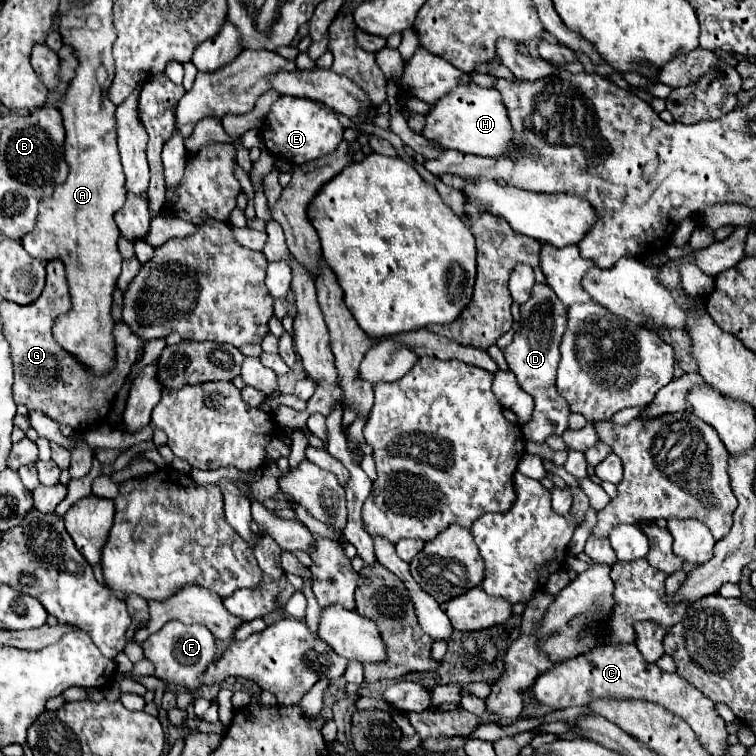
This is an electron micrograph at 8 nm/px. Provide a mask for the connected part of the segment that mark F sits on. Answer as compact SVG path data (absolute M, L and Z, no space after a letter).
M170 620L170 624L166 624L162 630L148 636L142 642L142 648L144 648L144 656L156 666L156 672L154 672L156 678L168 684L180 684L186 688L198 688L202 672L206 672L208 664L218 656L216 640L210 632L206 632L206 628L198 624L186 626L180 620Z

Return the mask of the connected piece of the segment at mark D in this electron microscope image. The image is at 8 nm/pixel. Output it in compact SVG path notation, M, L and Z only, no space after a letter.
M536 284L532 290L532 298L520 306L522 320L520 330L514 334L514 340L504 348L504 358L508 368L516 374L524 392L528 392L536 406L532 420L522 428L524 438L544 442L552 434L562 434L568 428L570 408L562 396L556 392L556 368L560 362L560 338L566 330L566 306L558 300L558 296L546 284Z

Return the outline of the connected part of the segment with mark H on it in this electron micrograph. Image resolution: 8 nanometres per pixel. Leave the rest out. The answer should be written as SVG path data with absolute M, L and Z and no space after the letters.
M458 84L446 96L442 96L436 102L434 110L426 116L422 136L442 144L444 150L458 150L464 154L494 158L510 150L512 128L498 90L480 88L476 84Z

